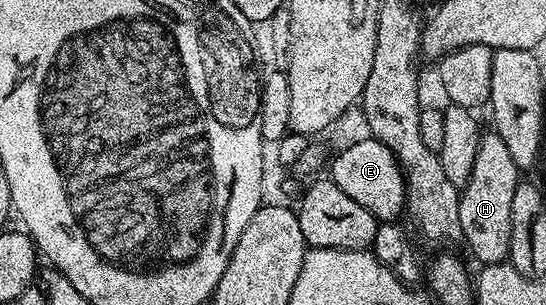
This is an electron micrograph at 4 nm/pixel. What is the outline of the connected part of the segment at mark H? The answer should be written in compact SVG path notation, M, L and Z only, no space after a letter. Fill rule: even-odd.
M495 131L485 132L480 138L480 146L478 147L478 156L474 159L474 171L470 173L470 179L468 184L460 189L460 202L458 203L458 223L460 224L460 236L463 244L468 244L468 249L474 256L480 260L481 266L485 265L503 265L508 261L508 252L510 251L510 207L514 204L514 191L516 186L520 184L522 180L522 170L514 163L514 155L510 155L509 148L506 147L506 143L502 141L499 134Z

